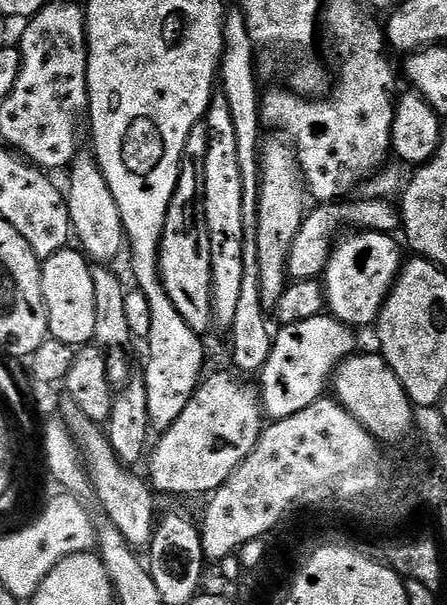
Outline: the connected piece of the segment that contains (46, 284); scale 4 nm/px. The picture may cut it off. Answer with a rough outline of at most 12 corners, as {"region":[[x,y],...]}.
{"region":[[77,249],[41,264],[50,336],[92,344],[95,281]]}

